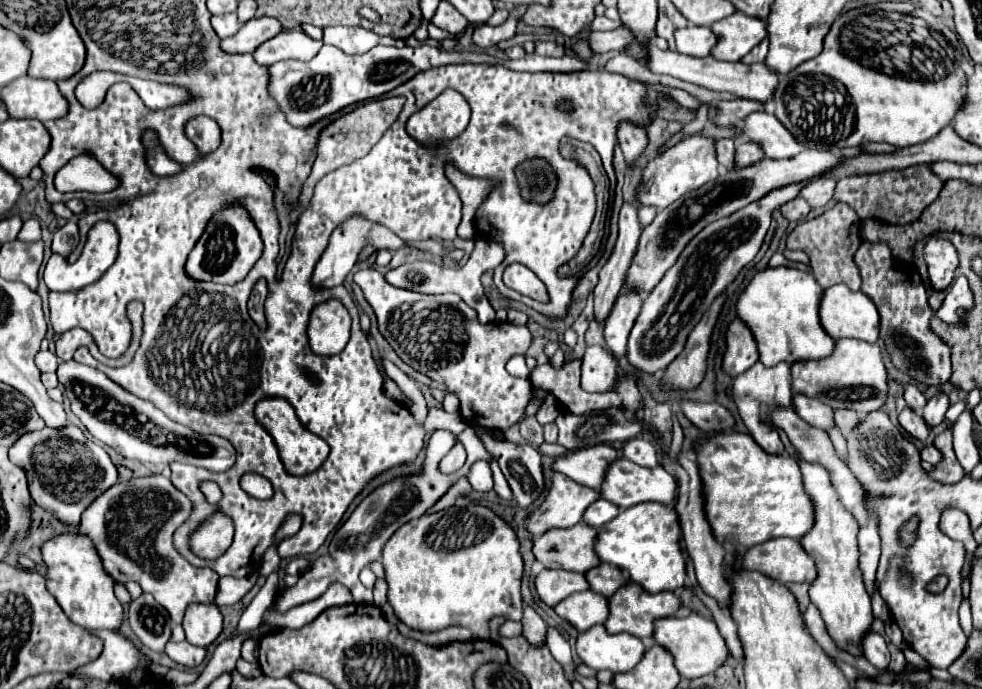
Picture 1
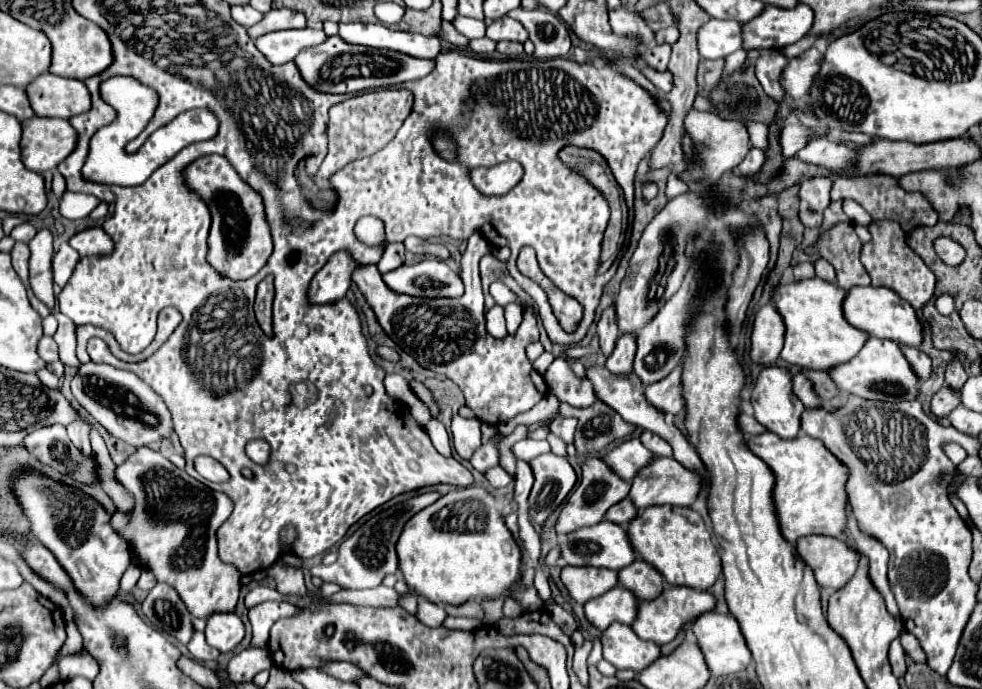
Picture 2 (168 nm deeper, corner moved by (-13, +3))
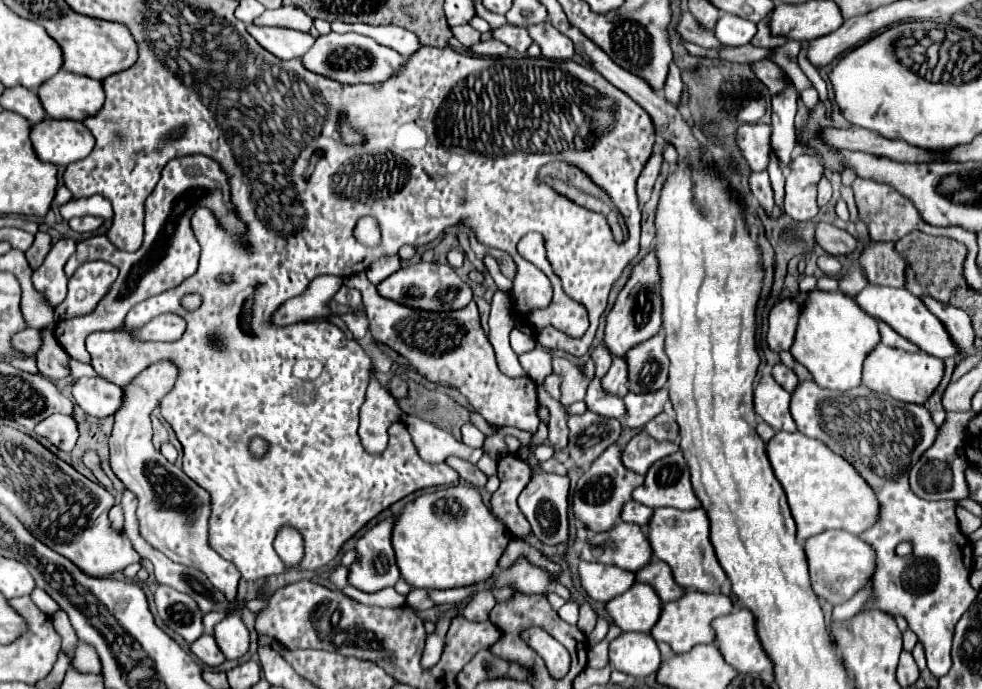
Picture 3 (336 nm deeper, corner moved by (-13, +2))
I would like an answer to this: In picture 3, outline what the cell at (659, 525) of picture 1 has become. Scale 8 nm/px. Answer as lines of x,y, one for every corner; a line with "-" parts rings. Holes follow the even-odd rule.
658,508
654,510
648,528
646,528
652,552
656,558
666,562
672,568
674,580
678,586
686,590
698,592
718,592
726,574
716,560
714,548
710,544
710,530
708,530
708,516
702,508
696,510
676,510
676,508

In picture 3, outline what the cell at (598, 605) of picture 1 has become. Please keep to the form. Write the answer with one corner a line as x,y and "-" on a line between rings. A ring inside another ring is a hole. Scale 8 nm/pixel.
632,584
624,594
606,602
606,614
620,630
650,632
660,616
662,600
648,584

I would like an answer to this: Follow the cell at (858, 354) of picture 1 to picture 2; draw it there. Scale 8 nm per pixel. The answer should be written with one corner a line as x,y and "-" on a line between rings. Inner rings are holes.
870,337
866,341
866,345
862,347
862,351
848,363
830,371
830,377
834,379
834,383
838,385
840,391
860,395
864,399
878,399
878,401
916,399
918,387
920,387
920,379
918,379
918,375
914,375
910,363
902,355
898,343
894,343
890,339
878,339
878,337

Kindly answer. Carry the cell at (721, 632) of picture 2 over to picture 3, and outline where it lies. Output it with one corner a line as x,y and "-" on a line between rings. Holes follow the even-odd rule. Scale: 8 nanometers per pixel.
738,608
712,622
716,634
716,648
720,650
726,664
738,672
762,672
770,670
772,664
762,652
754,632
754,616
746,608

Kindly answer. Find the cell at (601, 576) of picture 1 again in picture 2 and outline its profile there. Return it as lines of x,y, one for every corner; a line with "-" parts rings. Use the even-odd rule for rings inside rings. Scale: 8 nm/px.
636,559
632,565
618,571
620,585
630,589
634,595
638,595
644,601
656,599
664,591
664,579
662,575
644,559

